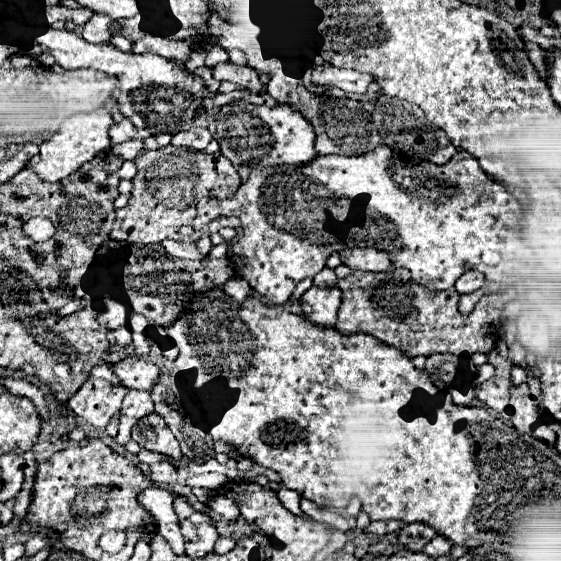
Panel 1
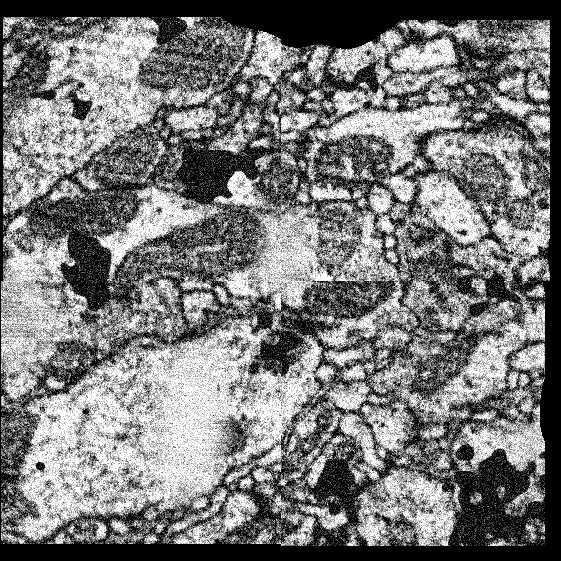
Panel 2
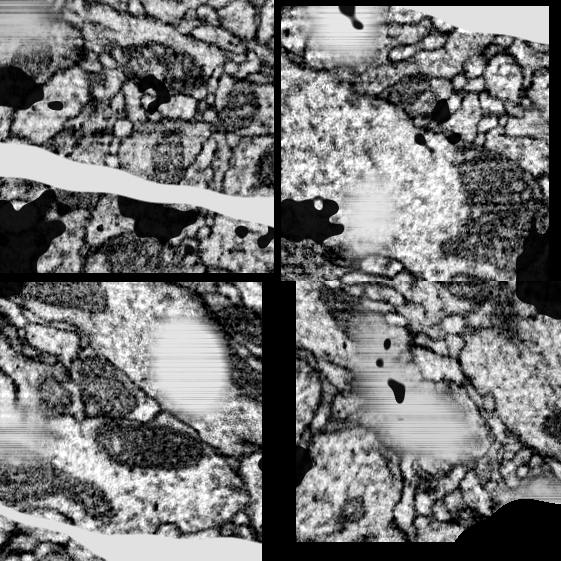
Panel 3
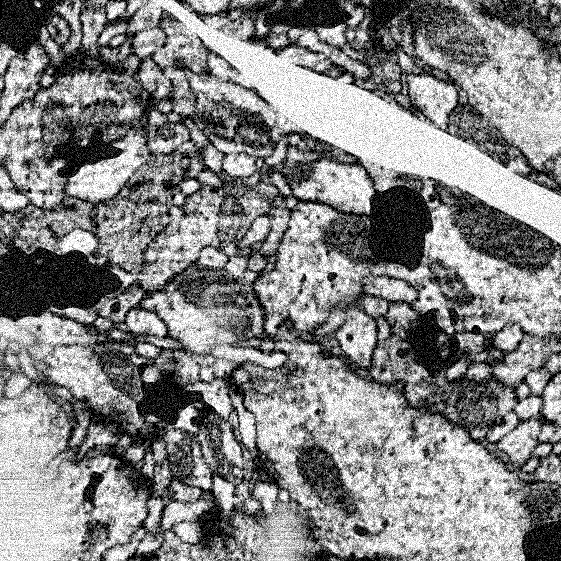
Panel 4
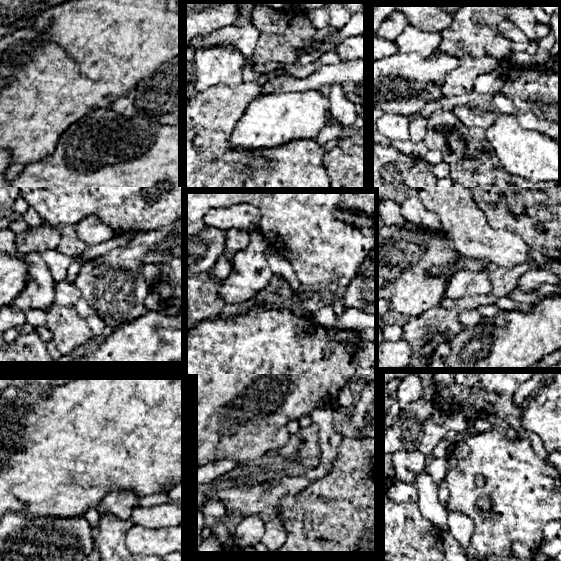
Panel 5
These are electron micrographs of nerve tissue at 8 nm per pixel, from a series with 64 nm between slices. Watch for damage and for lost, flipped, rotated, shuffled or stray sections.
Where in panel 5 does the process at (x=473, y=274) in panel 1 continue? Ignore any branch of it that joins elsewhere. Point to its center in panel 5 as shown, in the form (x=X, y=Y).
(x=91, y=232)

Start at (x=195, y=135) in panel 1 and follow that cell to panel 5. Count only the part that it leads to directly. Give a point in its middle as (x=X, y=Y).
(x=394, y=127)

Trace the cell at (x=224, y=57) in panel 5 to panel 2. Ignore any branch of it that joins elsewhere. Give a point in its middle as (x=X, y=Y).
(x=178, y=121)

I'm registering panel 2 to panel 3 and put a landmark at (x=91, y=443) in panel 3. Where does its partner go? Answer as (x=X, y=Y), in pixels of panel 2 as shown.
(x=134, y=216)

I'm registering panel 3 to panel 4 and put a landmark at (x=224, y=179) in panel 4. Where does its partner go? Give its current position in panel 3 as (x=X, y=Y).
(x=160, y=126)

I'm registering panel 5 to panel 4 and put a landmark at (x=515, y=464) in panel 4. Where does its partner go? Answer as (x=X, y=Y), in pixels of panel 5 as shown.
(x=66, y=346)

